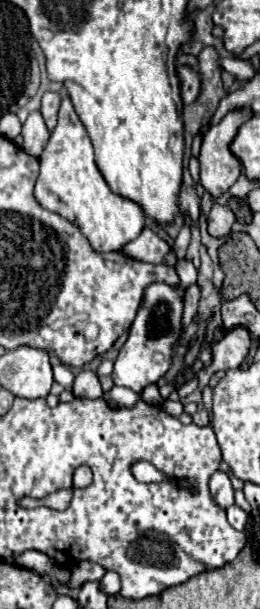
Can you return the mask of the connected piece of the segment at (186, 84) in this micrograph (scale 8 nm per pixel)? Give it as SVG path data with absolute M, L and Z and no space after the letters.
M182 65L176 69L176 73L178 73L178 79L180 79L182 101L186 105L190 105L200 93L200 75L194 73L190 67L182 67Z

